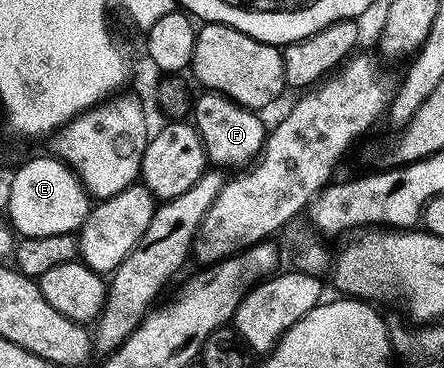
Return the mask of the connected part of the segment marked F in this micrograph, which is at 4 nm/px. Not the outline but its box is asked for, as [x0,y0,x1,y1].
[191,92,267,167]

